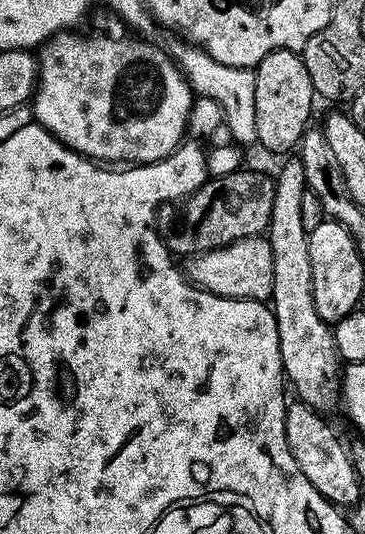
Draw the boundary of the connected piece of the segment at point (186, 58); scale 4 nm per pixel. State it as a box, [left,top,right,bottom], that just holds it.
[169,43,257,145]

